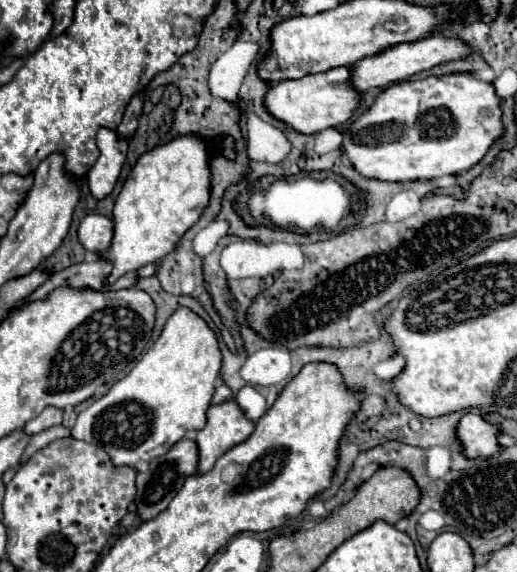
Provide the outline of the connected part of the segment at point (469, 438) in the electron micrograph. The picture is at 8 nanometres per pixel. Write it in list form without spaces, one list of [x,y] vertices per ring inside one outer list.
[[[464,414],[458,424],[458,436],[464,442],[464,454],[468,458],[492,456],[500,450],[500,426],[484,420],[480,414]]]

